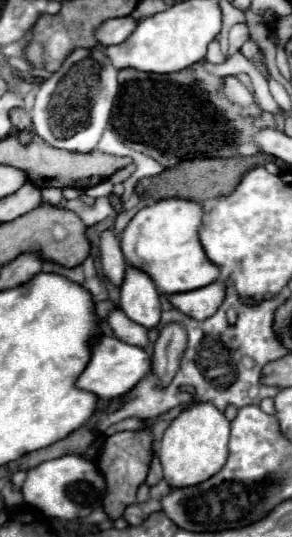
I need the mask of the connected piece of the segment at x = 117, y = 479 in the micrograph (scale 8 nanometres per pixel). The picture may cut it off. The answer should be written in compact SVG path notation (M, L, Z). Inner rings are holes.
M136 430L136 432L118 432L106 438L98 458L96 458L96 466L102 472L102 476L106 478L106 512L112 520L120 518L124 508L136 502L136 490L138 486L146 480L148 474L148 464L152 458L152 442L150 442L150 430Z

